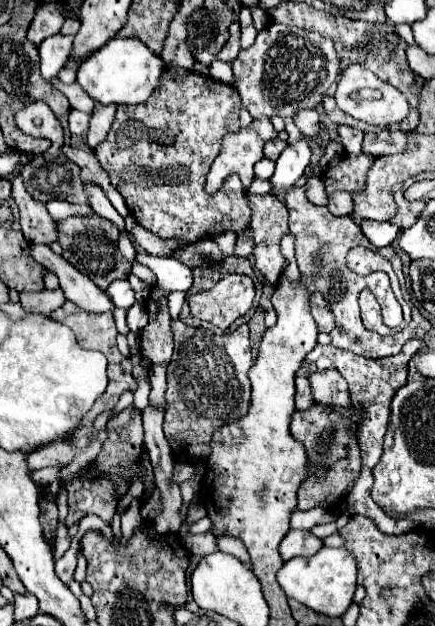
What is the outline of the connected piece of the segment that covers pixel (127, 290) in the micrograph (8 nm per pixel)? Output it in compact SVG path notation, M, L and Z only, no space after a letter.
M114 281L110 287L108 287L108 297L112 299L112 303L120 309L130 309L134 305L134 291L130 287L128 281Z

